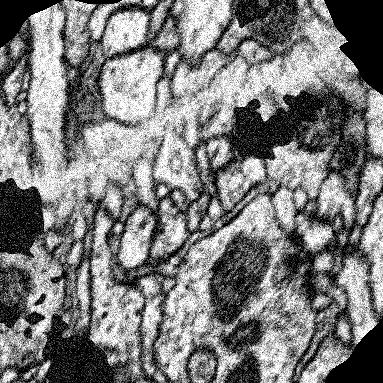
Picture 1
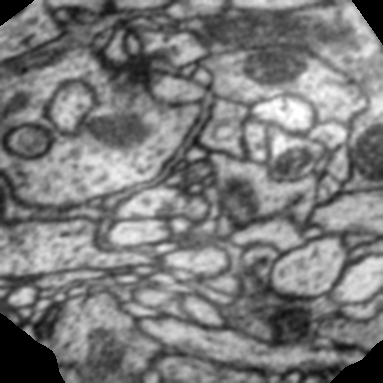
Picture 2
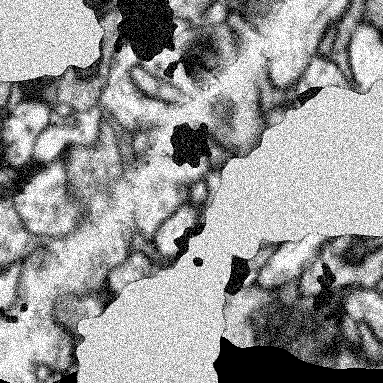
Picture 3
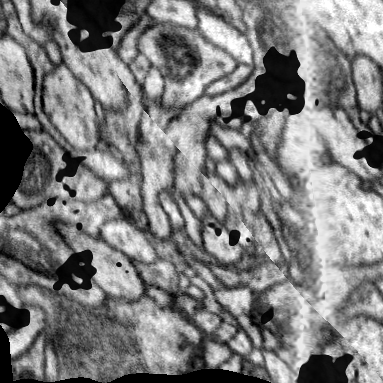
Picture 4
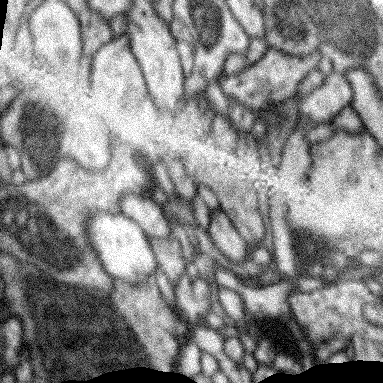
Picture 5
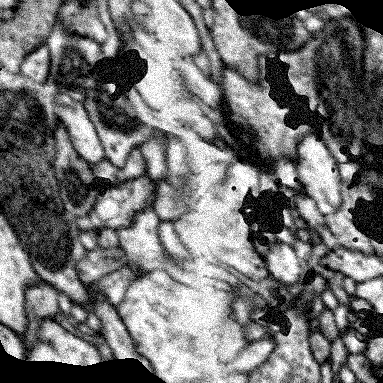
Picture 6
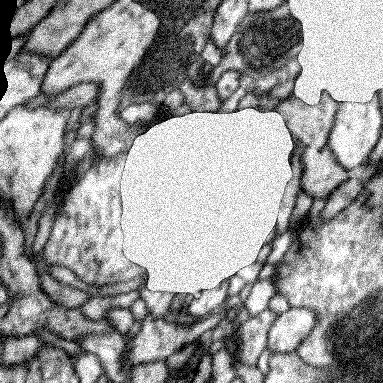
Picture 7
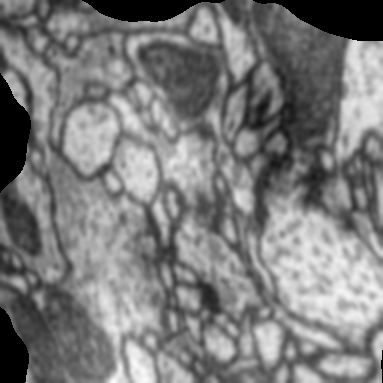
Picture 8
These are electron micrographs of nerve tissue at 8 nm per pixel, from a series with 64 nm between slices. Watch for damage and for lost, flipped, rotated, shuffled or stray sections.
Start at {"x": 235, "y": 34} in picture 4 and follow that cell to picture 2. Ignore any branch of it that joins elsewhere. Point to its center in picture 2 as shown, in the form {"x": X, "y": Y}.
{"x": 295, "y": 115}

